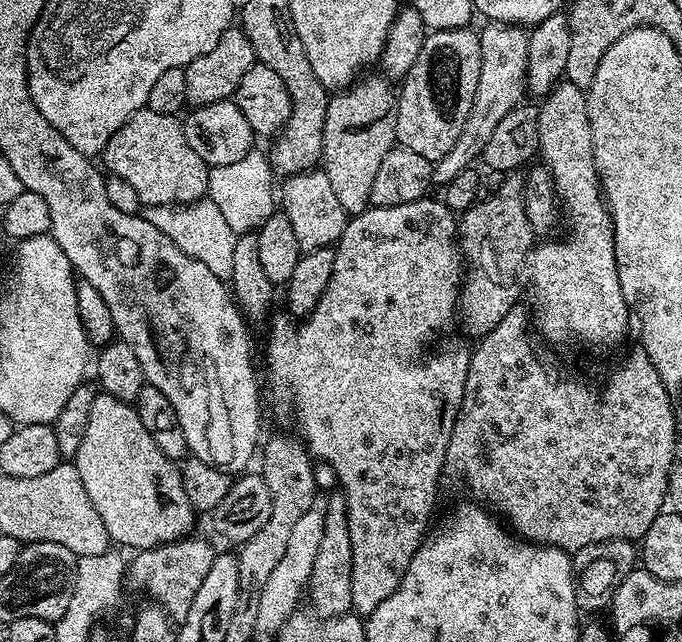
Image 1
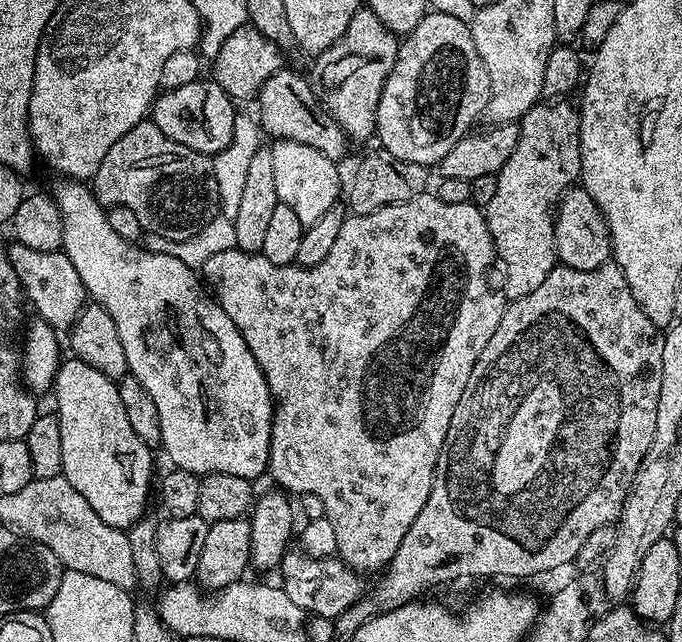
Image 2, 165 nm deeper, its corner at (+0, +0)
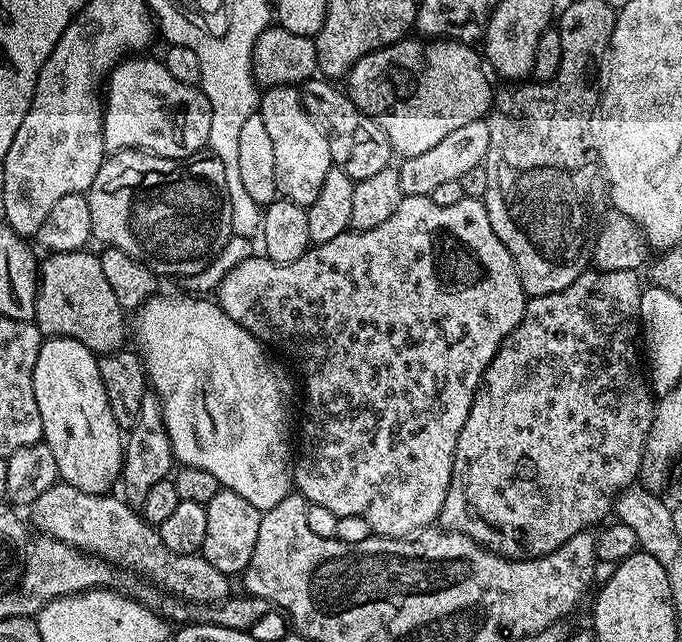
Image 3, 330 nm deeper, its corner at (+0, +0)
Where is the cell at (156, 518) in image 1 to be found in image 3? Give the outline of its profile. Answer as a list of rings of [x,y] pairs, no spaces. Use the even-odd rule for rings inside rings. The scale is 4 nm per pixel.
[[[54,336],[41,343],[38,362],[34,362],[34,398],[42,414],[43,443],[54,450],[59,479],[91,496],[111,493],[124,468],[125,437],[114,422],[97,359],[97,353],[82,342]]]

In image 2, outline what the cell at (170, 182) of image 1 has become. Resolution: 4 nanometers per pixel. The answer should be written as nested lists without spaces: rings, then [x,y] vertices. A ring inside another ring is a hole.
[[[148,118],[126,130],[126,134],[110,146],[106,158],[102,158],[102,166],[98,166],[96,175],[91,177],[90,187],[100,204],[126,206],[126,210],[132,211],[138,218],[145,233],[171,240],[194,238],[194,234],[205,228],[220,211],[212,156],[190,150],[190,146],[182,146],[182,142],[174,142],[174,138],[166,138],[166,134],[162,134],[162,130],[158,130],[158,126]]]

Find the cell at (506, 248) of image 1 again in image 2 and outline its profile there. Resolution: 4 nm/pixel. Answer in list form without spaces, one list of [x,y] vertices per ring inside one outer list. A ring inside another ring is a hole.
[[[552,98],[536,104],[518,121],[518,146],[514,146],[514,154],[506,158],[506,166],[502,166],[502,170],[496,173],[498,190],[494,190],[494,199],[483,209],[484,221],[487,222],[492,235],[495,255],[499,263],[500,260],[504,263],[503,291],[512,300],[530,294],[530,290],[538,290],[538,286],[546,282],[546,274],[550,274],[550,270],[558,264],[554,213],[561,196],[580,179],[580,113],[573,105],[571,108],[566,101],[564,98]]]

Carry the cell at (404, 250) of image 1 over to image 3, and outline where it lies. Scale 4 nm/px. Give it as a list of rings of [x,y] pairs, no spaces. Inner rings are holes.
[[[405,196],[404,201],[398,206],[398,210],[394,210],[394,214],[390,218],[386,218],[386,222],[382,222],[379,226],[374,226],[370,230],[362,230],[361,232],[349,230],[338,234],[338,238],[330,238],[330,242],[322,242],[309,247],[308,252],[302,254],[302,258],[298,258],[294,262],[279,264],[268,259],[263,254],[247,256],[246,259],[233,265],[221,277],[214,296],[220,309],[230,318],[234,318],[234,322],[238,322],[238,326],[242,326],[255,340],[259,340],[265,346],[277,344],[286,355],[292,356],[293,362],[300,367],[300,376],[304,379],[304,417],[300,420],[300,448],[298,444],[298,455],[295,457],[294,467],[292,468],[292,484],[295,491],[303,496],[309,504],[326,506],[326,510],[330,510],[338,518],[341,516],[361,516],[368,523],[369,533],[381,537],[408,538],[413,534],[419,533],[421,529],[427,529],[429,526],[435,525],[442,510],[442,502],[446,502],[446,490],[450,486],[450,474],[454,466],[454,450],[458,446],[458,434],[462,434],[462,426],[466,426],[466,418],[470,414],[470,406],[476,393],[476,387],[480,385],[480,378],[494,358],[496,351],[500,349],[502,341],[515,330],[518,322],[524,316],[526,303],[524,287],[518,278],[518,270],[514,266],[514,258],[510,258],[510,250],[506,250],[506,246],[502,246],[498,234],[494,234],[494,226],[490,226],[490,218],[486,214],[486,206],[483,200],[469,200],[465,198],[454,202],[454,206],[438,206],[438,202],[434,202],[431,196]]]

